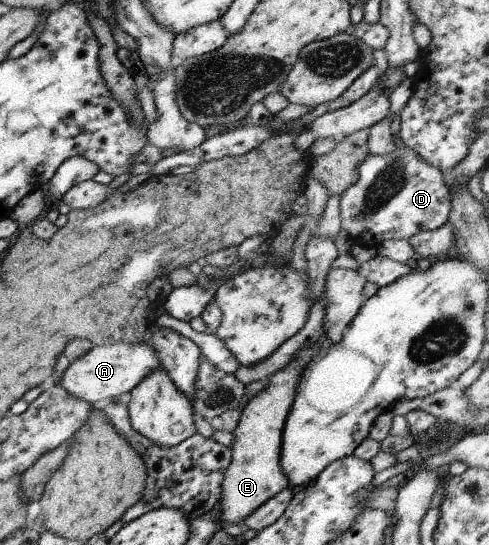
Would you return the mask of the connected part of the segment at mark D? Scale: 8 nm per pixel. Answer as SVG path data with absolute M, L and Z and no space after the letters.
M403 144L401 148L395 148L393 152L387 155L371 155L363 160L363 163L358 167L359 179L353 184L343 195L340 196L340 229L345 230L349 234L352 242L357 242L361 246L379 248L383 242L387 240L402 240L411 239L415 234L422 231L433 231L443 226L448 222L448 217L452 210L452 201L450 191L444 182L444 172L439 171L437 168L431 167L427 162L424 162L414 151L411 151Z

